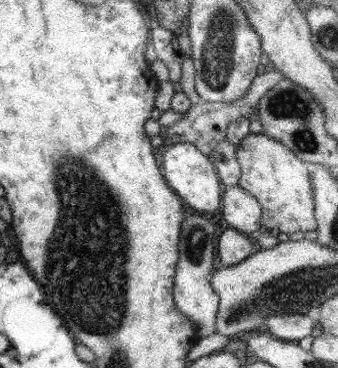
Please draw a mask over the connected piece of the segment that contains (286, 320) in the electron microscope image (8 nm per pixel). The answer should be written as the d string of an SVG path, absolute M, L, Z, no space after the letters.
M313 314L270 315L264 319L262 331L279 340L298 343L311 335Z

